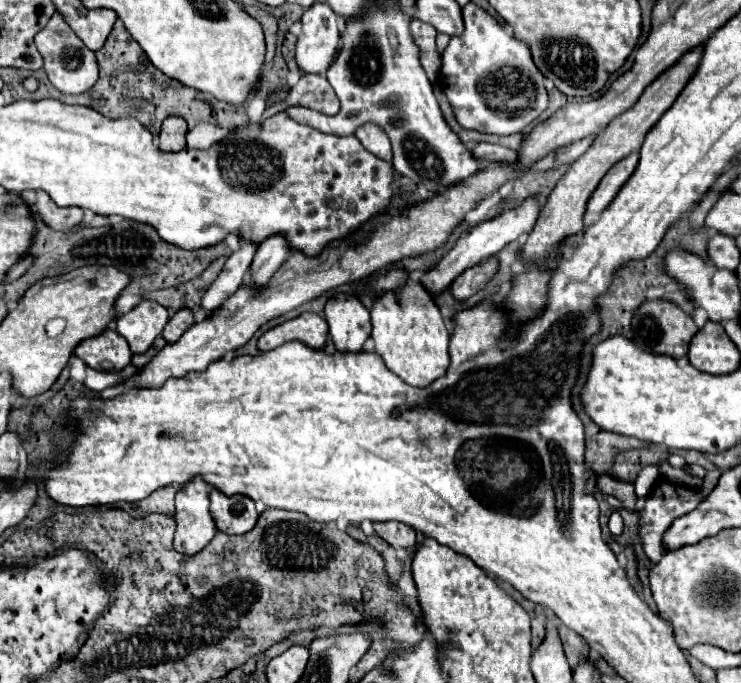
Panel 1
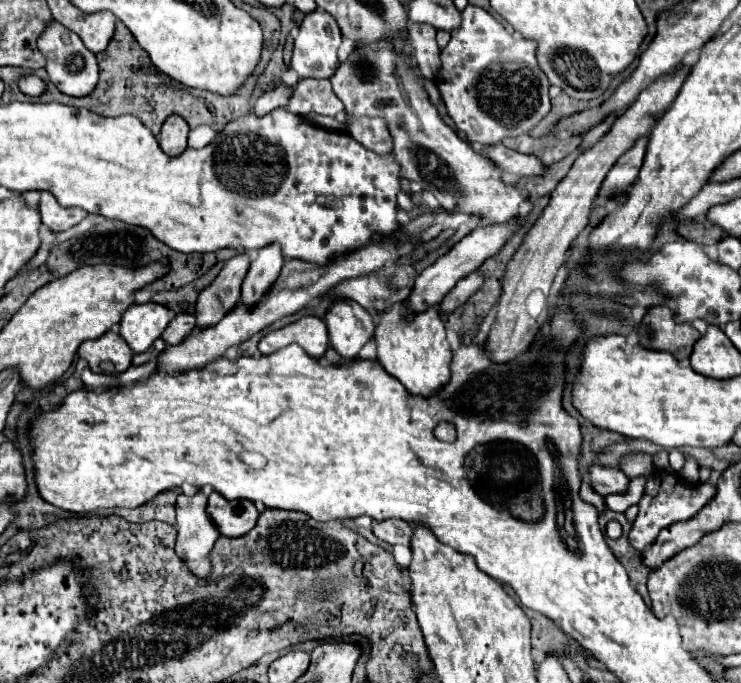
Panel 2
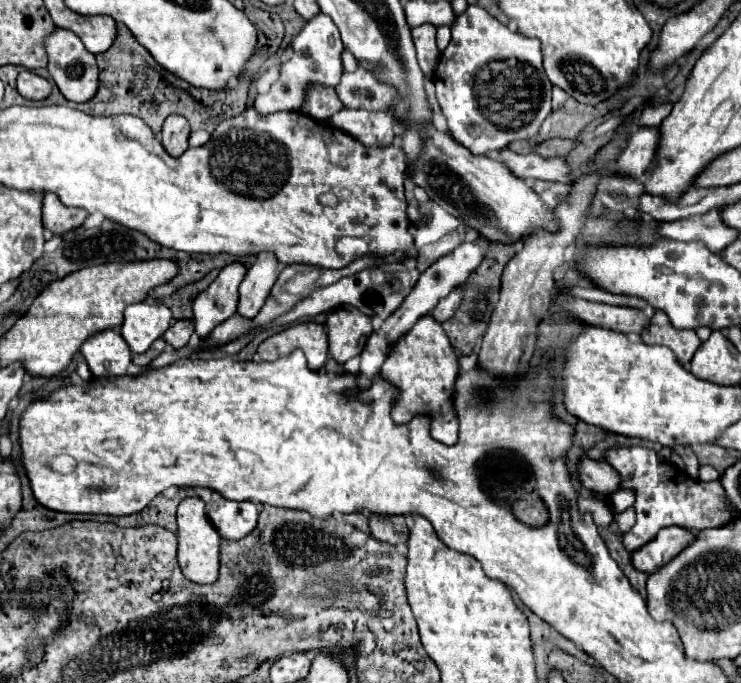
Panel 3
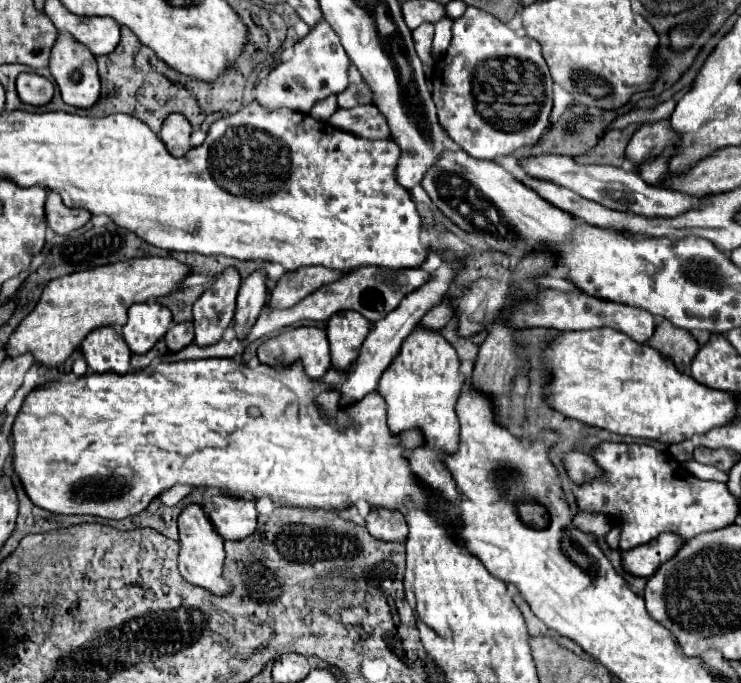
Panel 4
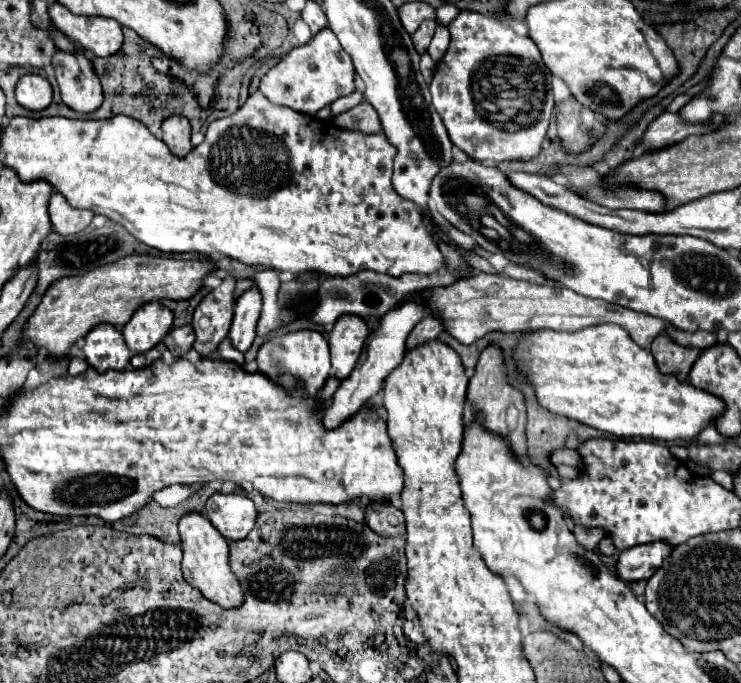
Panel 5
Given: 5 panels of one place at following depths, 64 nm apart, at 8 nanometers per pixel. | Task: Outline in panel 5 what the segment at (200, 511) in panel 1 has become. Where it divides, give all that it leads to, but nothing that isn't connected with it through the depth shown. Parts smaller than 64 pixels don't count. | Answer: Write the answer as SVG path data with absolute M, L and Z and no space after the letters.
M188 512L180 518L180 538L182 538L182 574L184 580L198 588L208 600L220 604L222 608L234 608L242 602L242 588L238 578L230 572L228 566L228 542L212 528L212 522L200 512Z

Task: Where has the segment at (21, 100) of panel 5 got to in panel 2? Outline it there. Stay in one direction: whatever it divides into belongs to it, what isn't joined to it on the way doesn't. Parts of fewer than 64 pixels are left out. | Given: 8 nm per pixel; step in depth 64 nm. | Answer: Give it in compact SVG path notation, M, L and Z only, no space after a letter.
M34 74L22 76L18 84L20 84L20 90L22 90L26 96L40 96L40 94L46 90L44 82L42 82L38 76L34 76Z

